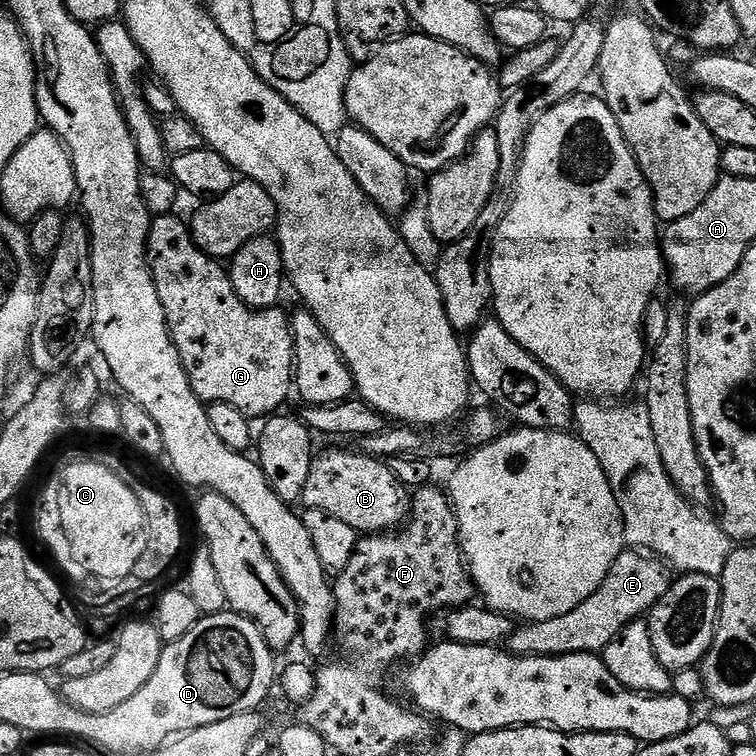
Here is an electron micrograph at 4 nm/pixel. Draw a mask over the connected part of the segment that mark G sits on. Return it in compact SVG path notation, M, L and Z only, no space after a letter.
M176 214L167 216L157 216L153 219L150 230L148 231L148 269L152 272L152 277L156 283L158 290L158 298L162 302L162 310L166 314L166 322L168 323L168 333L172 335L174 346L180 355L182 366L186 370L186 374L190 378L190 386L194 390L194 394L200 400L203 400L205 405L217 404L218 402L226 402L230 406L242 410L242 414L249 418L267 418L273 414L279 413L280 408L288 400L288 395L291 397L294 392L294 354L292 353L292 330L290 327L290 316L286 311L283 312L283 307L275 308L248 308L238 298L238 294L232 285L232 278L227 267L224 268L219 259L210 257L197 246L192 240L192 233L189 225L184 224L176 217Z

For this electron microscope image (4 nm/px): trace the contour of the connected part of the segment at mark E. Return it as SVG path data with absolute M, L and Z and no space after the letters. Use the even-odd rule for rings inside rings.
M625 550L610 566L610 574L582 602L582 606L574 606L570 614L562 614L562 618L534 620L513 627L512 635L506 641L507 651L514 656L565 656L579 652L603 653L604 647L618 633L651 612L652 607L664 597L670 587L669 569L659 559L640 550Z

